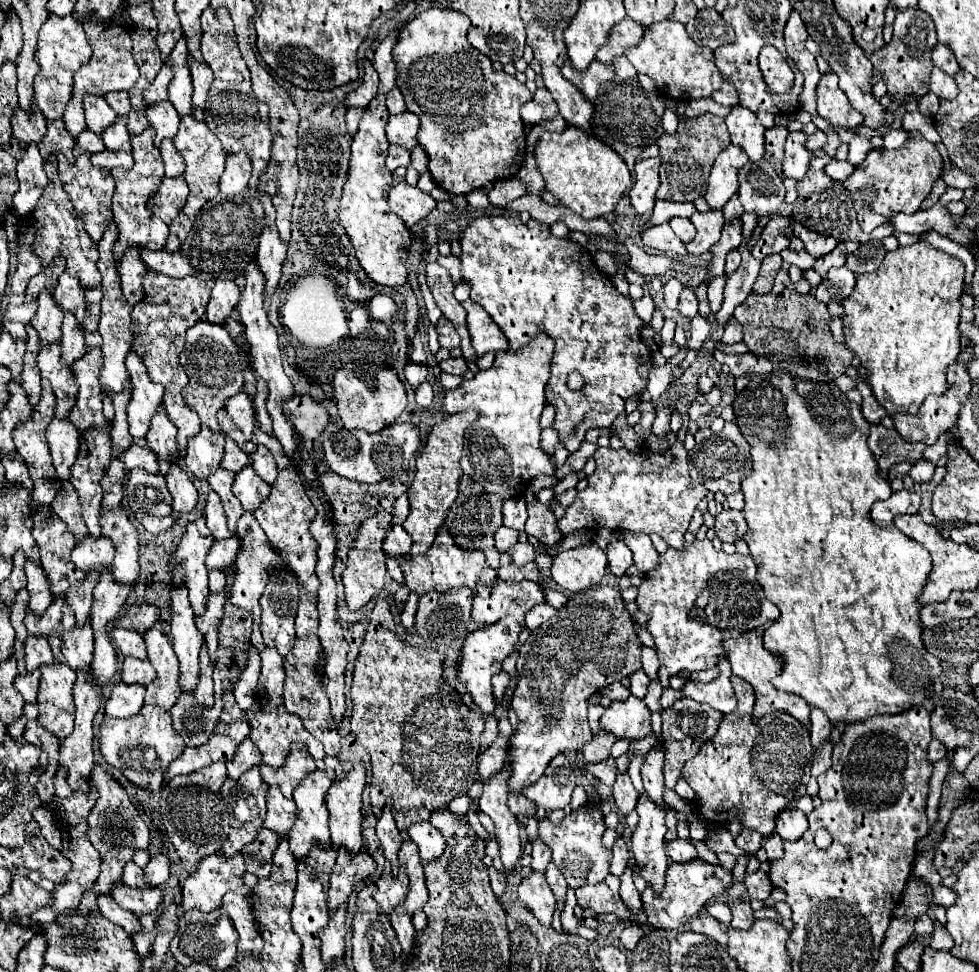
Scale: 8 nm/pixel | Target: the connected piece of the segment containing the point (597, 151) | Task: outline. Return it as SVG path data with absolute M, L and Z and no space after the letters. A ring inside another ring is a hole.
M567 127L563 133L543 133L537 147L535 147L535 159L539 165L539 171L547 183L547 191L557 197L559 205L579 213L583 219L599 219L605 217L615 209L619 203L623 191L631 185L631 175L625 165L625 161L603 141L585 135L581 129Z

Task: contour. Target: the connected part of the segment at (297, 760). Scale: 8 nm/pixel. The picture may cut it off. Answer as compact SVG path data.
M295 751L287 757L283 767L279 769L271 769L267 765L259 767L261 767L261 777L267 785L279 787L283 795L291 797L295 785L299 785L299 781L303 781L303 777L309 771L315 771L315 759L311 757L309 751Z

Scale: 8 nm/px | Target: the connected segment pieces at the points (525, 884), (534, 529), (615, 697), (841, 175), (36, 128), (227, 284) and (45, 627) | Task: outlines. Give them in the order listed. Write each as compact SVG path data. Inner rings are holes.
M535 873L521 881L519 885L519 899L533 911L533 915L543 921L543 925L551 925L553 913L557 909L557 901L545 881L543 873Z
M535 503L535 505L529 505L527 511L529 511L529 519L525 523L527 535L535 535L545 545L559 541L561 533L557 527L557 519L545 505Z
M615 683L615 685L609 685L609 687L603 691L603 695L609 697L611 701L623 701L623 699L627 699L631 693L629 693L629 689L627 689L625 685Z
M831 159L825 165L825 173L835 179L835 181L845 181L851 173L853 173L853 165L849 161L839 161L839 159Z
M17 107L15 115L11 119L11 125L13 125L13 137L15 137L15 141L23 149L27 149L27 145L39 143L43 139L43 133L45 133L45 117L39 111L27 113L27 111L23 111L23 109Z
M217 279L211 291L211 299L207 305L207 321L215 325L223 325L225 319L233 313L241 295L241 283L235 279Z
M53 601L47 607L47 613L41 615L37 621L37 615L27 613L25 627L31 637L49 637L53 631L71 631L75 629L75 615L63 601Z

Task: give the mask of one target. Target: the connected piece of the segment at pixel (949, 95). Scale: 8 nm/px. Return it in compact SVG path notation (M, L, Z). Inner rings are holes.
M933 67L933 73L931 73L931 91L939 99L955 99L957 97L957 83L955 83L953 77L941 73L937 67Z

